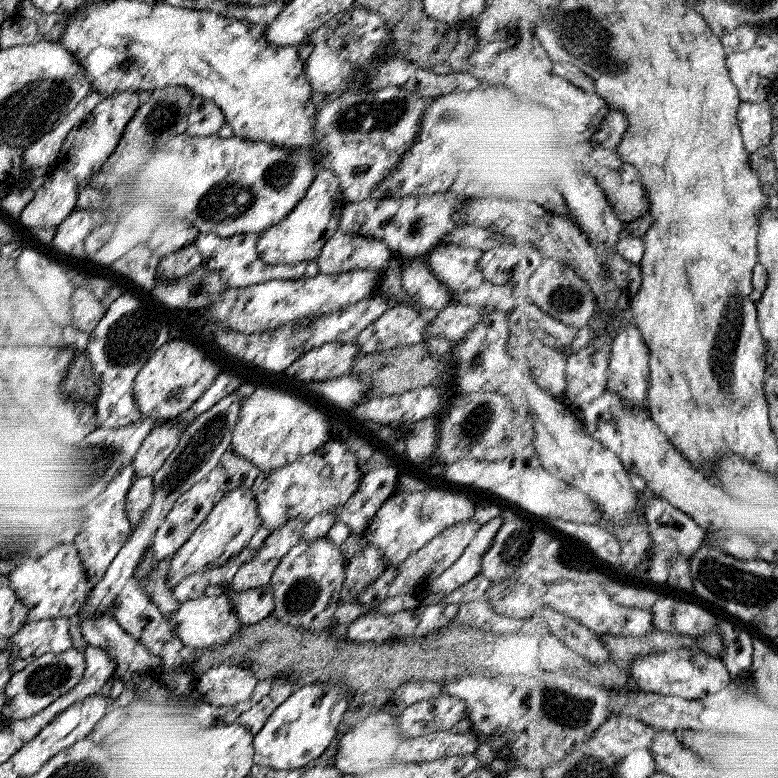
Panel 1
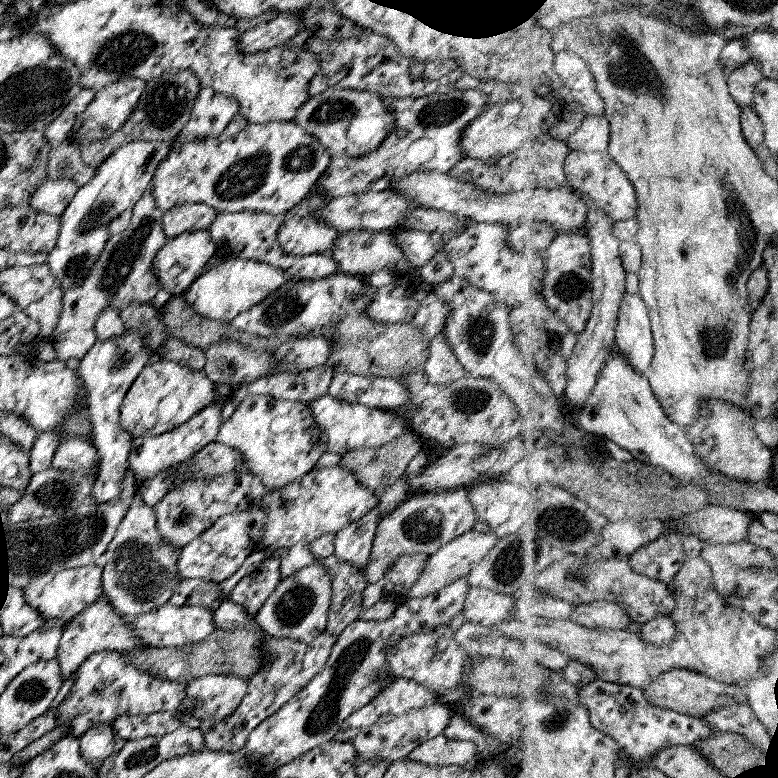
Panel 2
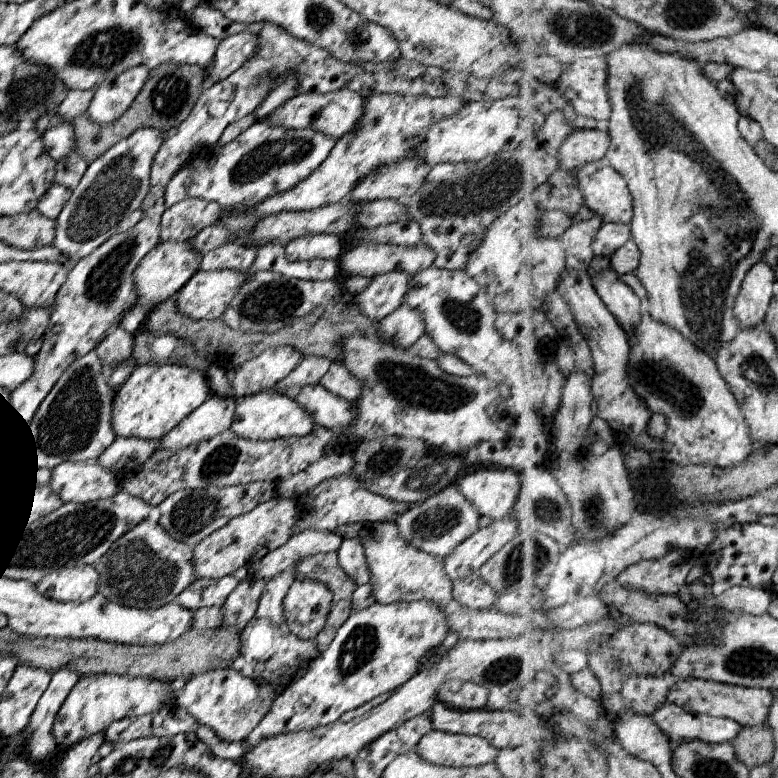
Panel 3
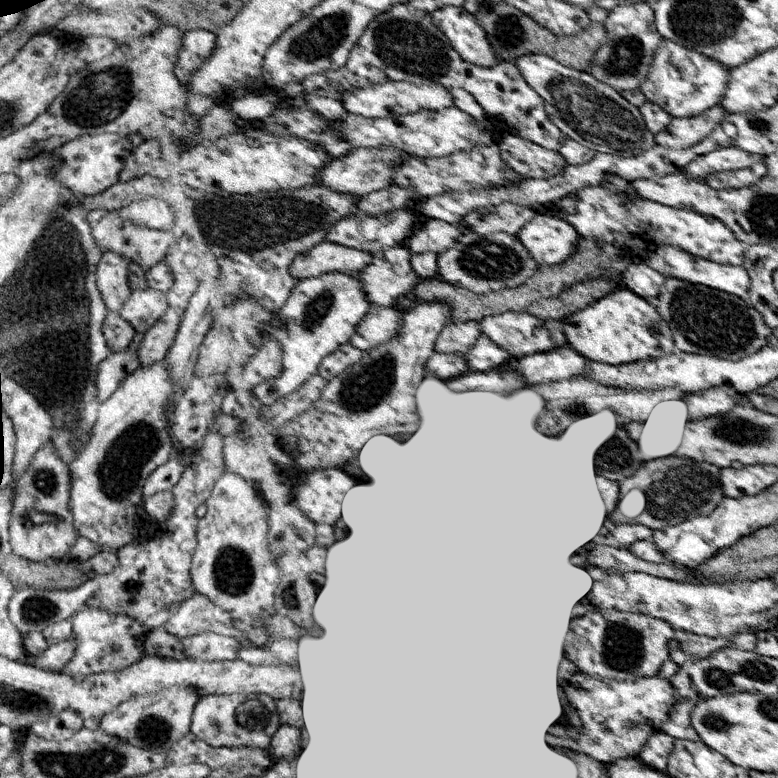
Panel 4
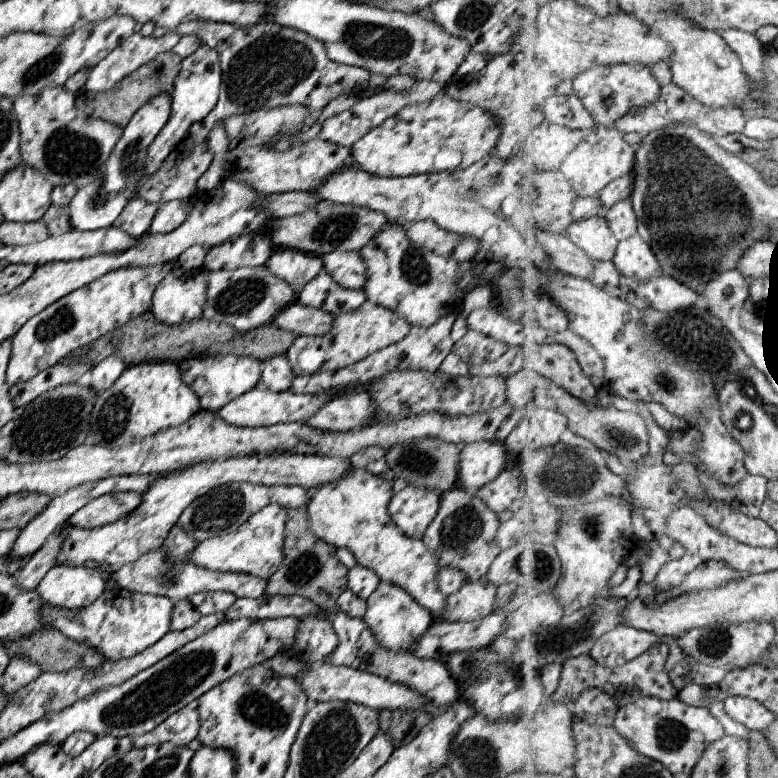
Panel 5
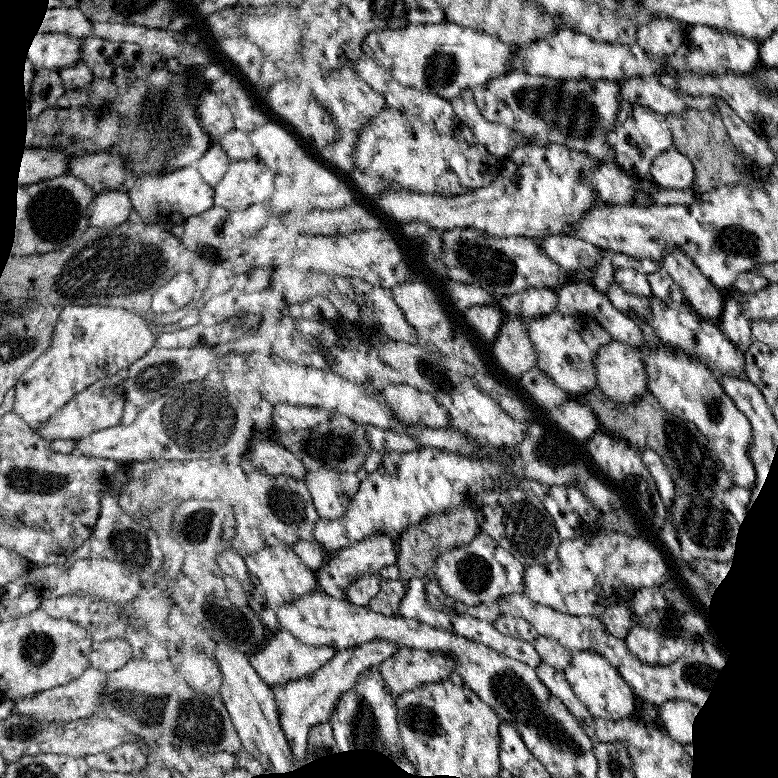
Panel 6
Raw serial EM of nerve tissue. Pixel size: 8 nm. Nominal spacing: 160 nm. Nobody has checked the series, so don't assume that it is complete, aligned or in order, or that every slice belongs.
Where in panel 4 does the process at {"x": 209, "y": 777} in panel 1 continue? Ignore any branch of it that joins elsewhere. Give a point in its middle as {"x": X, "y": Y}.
{"x": 771, "y": 733}

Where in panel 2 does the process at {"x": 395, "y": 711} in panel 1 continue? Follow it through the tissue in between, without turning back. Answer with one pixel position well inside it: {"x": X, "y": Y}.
{"x": 401, "y": 696}

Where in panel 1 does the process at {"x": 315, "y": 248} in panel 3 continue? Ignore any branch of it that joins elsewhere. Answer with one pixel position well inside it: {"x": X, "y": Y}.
{"x": 301, "y": 236}

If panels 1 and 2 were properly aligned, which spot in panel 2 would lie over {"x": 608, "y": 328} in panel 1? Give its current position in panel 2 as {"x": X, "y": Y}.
{"x": 613, "y": 319}

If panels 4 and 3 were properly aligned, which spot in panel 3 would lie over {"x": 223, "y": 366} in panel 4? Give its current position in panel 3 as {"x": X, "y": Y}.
{"x": 540, "y": 318}

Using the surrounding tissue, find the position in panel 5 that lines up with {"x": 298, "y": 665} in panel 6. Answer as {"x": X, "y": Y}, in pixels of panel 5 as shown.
{"x": 416, "y": 685}

